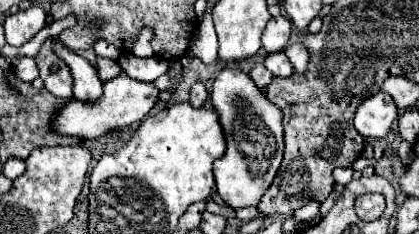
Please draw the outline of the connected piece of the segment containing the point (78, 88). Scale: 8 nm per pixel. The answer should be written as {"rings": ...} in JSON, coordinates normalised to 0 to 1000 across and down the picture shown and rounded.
{"rings":[[[129,167],[129,209],[134,226],[162,269],[162,286],[172,295],[172,329],[177,329],[177,423],[186,432],[224,432],[243,415],[243,346],[234,338],[224,286],[215,278],[215,261],[205,261],[200,244],[172,226],[162,201],[153,201],[143,175]]]}

